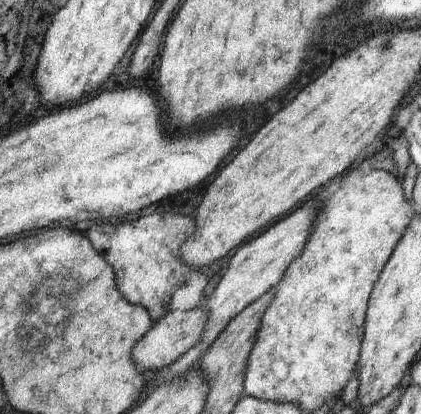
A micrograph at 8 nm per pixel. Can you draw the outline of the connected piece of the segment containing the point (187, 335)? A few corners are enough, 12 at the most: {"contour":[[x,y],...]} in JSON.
{"contour":[[176,309],[133,350],[141,370],[162,371],[201,341],[204,309]]}

